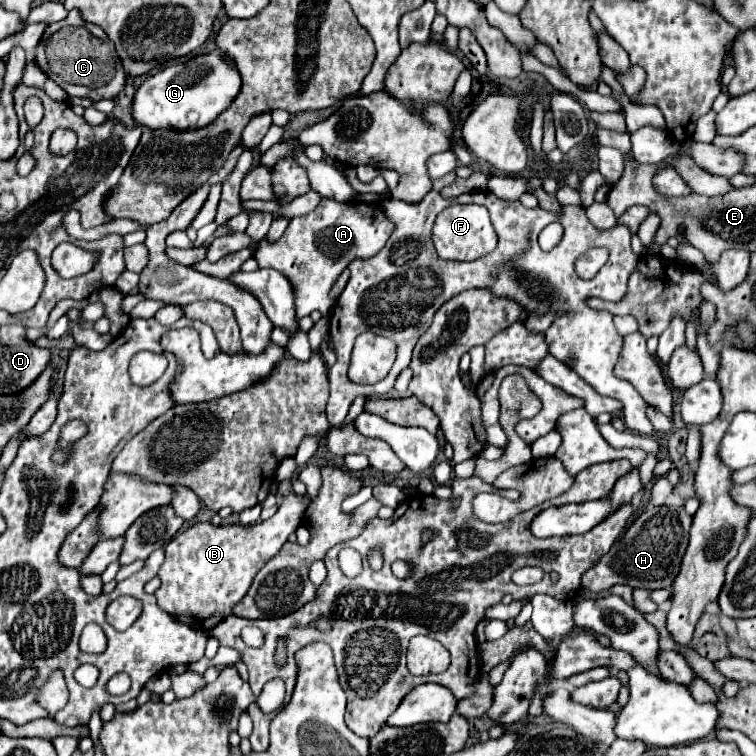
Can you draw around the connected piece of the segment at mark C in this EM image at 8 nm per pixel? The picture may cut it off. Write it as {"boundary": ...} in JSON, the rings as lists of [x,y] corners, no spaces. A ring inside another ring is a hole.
{"boundary":[[[71,10],[67,18],[61,20],[61,32],[53,32],[53,36],[45,32],[43,36],[45,40],[41,40],[35,48],[35,64],[69,96],[79,96],[79,92],[83,94],[85,90],[83,96],[97,102],[101,98],[115,98],[125,88],[127,76],[113,44],[99,26],[83,22],[79,10]],[[49,44],[53,44],[53,48],[61,48],[61,64],[57,64],[57,68],[49,68]]]}

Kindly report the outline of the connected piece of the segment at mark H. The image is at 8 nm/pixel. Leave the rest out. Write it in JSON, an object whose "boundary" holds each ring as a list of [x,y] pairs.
{"boundary":[[[653,506],[645,510],[613,544],[613,548],[589,572],[585,572],[581,586],[591,592],[603,592],[615,584],[629,584],[631,588],[647,590],[671,588],[689,542],[689,528],[691,516],[683,506]]]}

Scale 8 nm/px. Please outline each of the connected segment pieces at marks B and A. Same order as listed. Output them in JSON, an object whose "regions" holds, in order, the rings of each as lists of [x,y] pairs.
{"regions":[[[[287,496],[275,516],[271,516],[269,520],[251,524],[251,526],[239,526],[239,524],[213,526],[209,522],[195,522],[191,528],[177,532],[177,536],[169,544],[165,544],[165,562],[159,568],[161,588],[155,592],[159,608],[163,608],[175,620],[189,624],[197,630],[215,628],[221,620],[225,620],[225,616],[231,614],[233,606],[245,596],[245,592],[249,590],[249,584],[251,584],[253,576],[259,572],[259,568],[265,566],[265,562],[281,550],[281,546],[287,542],[289,534],[295,532],[295,528],[301,524],[303,512],[305,512],[305,502],[307,502],[305,496]]],[[[323,198],[307,216],[293,218],[277,242],[259,242],[255,260],[261,268],[277,268],[297,284],[297,316],[303,318],[313,310],[327,316],[335,304],[329,292],[345,266],[357,258],[373,258],[393,234],[395,224],[383,214],[381,202],[335,202]]]]}

